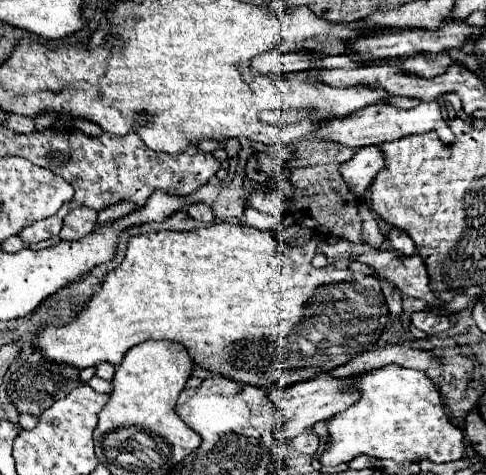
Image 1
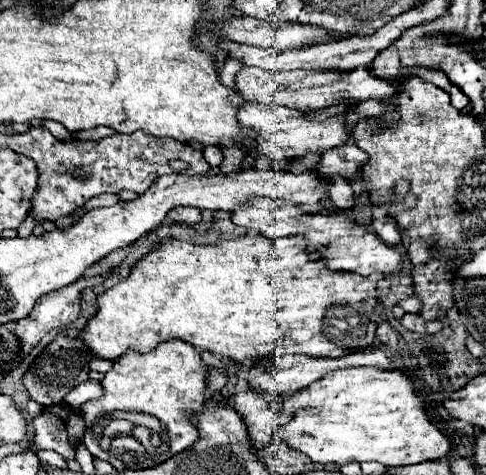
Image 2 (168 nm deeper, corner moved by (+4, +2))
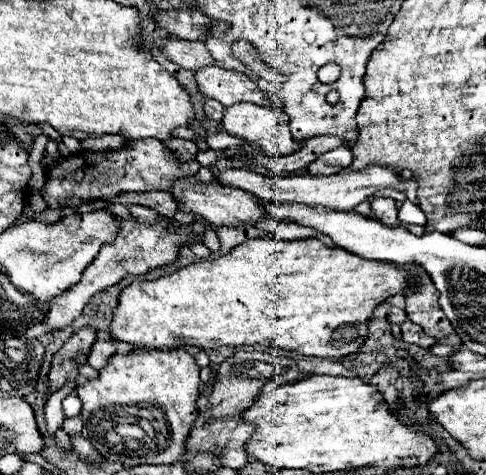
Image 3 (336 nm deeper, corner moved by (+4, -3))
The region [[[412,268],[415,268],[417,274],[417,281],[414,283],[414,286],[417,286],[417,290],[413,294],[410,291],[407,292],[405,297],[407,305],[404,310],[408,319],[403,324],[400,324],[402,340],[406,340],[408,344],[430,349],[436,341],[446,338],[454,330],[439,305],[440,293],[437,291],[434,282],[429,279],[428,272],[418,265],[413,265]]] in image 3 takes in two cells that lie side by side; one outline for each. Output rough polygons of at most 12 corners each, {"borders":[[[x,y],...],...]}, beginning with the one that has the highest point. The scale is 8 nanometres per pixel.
{"borders":[[[413,265],[417,290],[407,292],[407,317],[436,341],[454,330],[440,293],[424,268]],[[409,319],[400,324],[402,340],[430,349],[436,342]]]}

